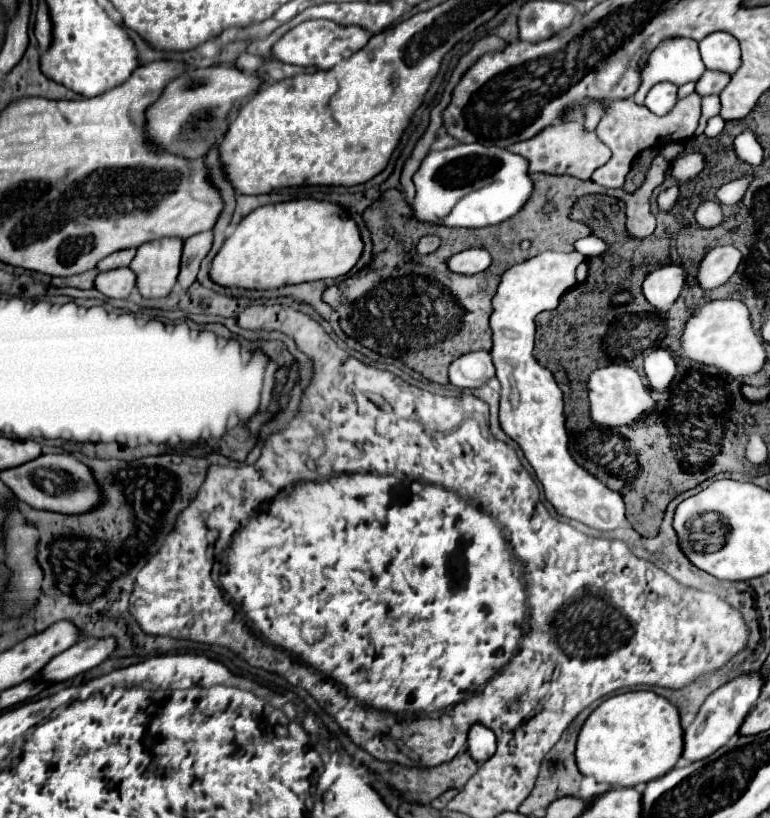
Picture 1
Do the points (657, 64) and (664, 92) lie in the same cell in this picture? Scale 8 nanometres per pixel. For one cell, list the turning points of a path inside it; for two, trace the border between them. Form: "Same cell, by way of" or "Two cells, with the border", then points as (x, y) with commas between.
Two cells, with the border (644, 104), (646, 95), (649, 93), (649, 90), (655, 84), (657, 84), (657, 82), (669, 81), (670, 83), (676, 84), (678, 87)

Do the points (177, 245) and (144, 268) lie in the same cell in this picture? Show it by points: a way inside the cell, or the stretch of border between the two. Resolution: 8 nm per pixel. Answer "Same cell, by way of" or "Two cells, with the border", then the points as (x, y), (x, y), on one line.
Same cell, by way of (155, 270)

